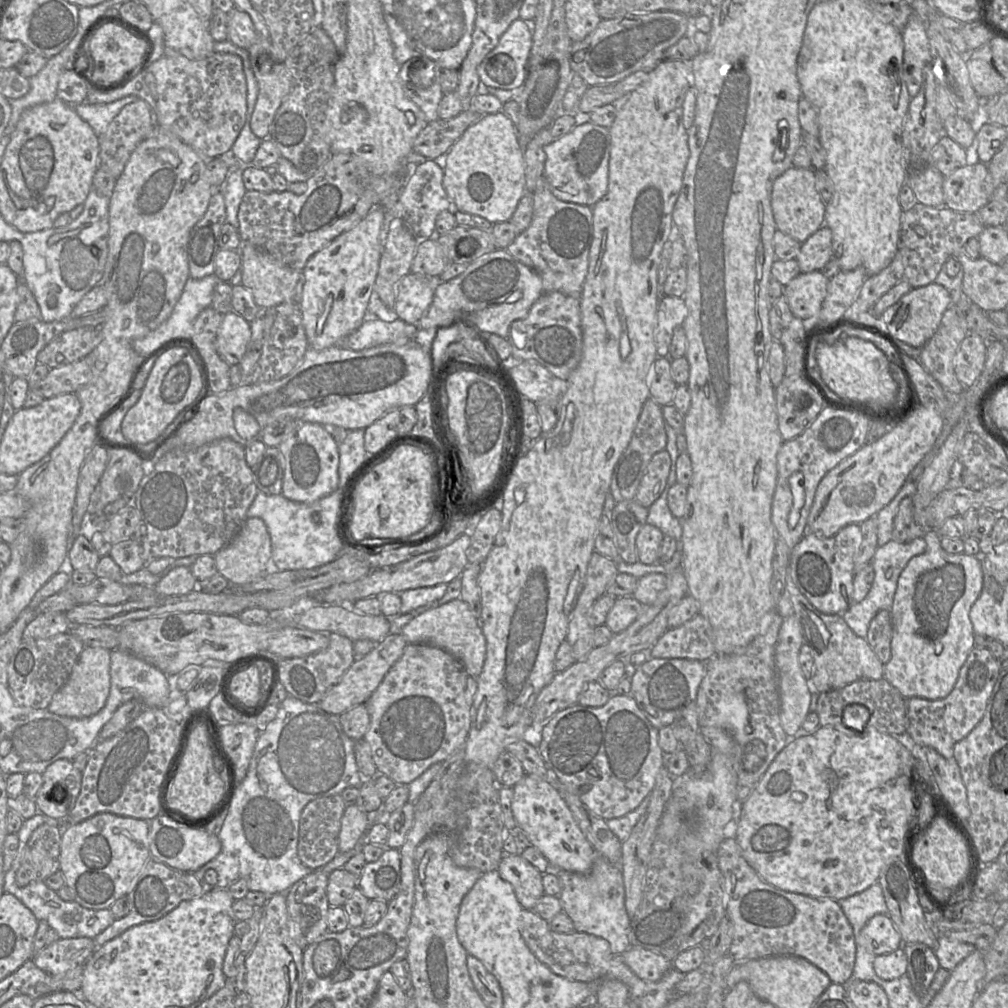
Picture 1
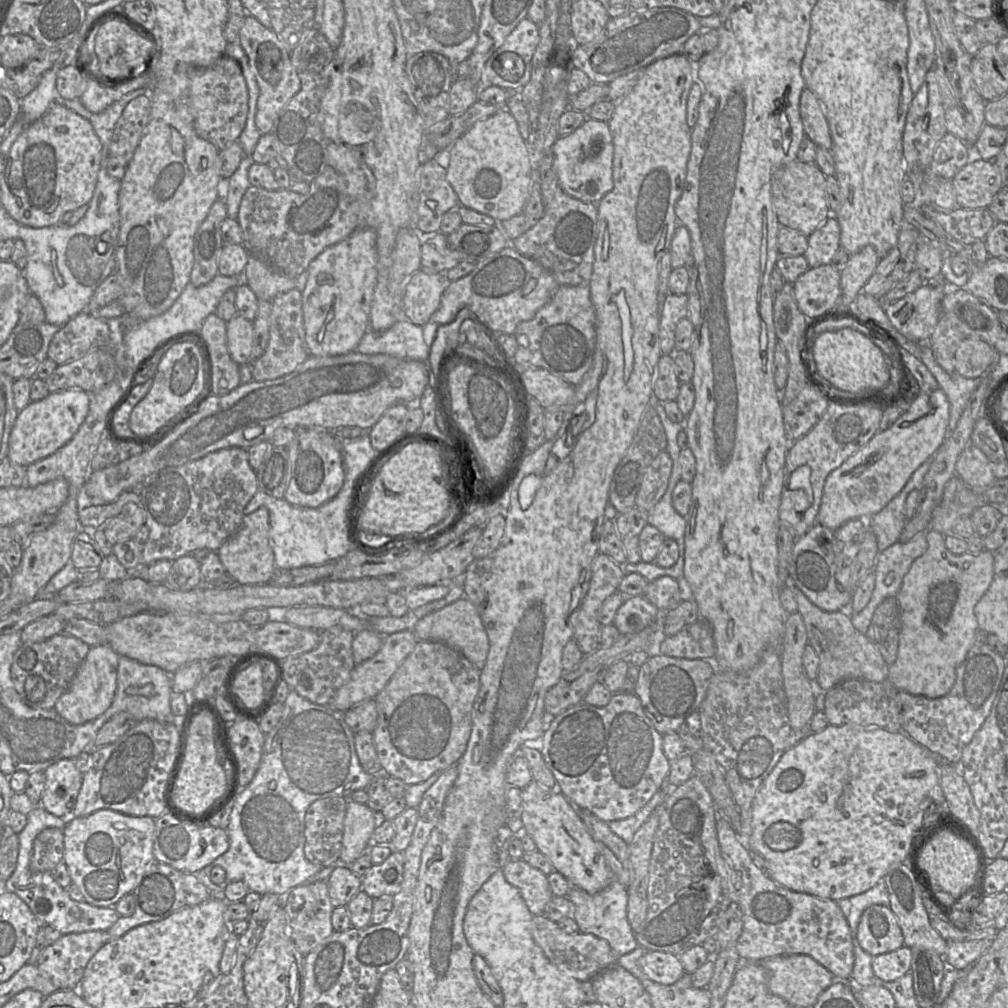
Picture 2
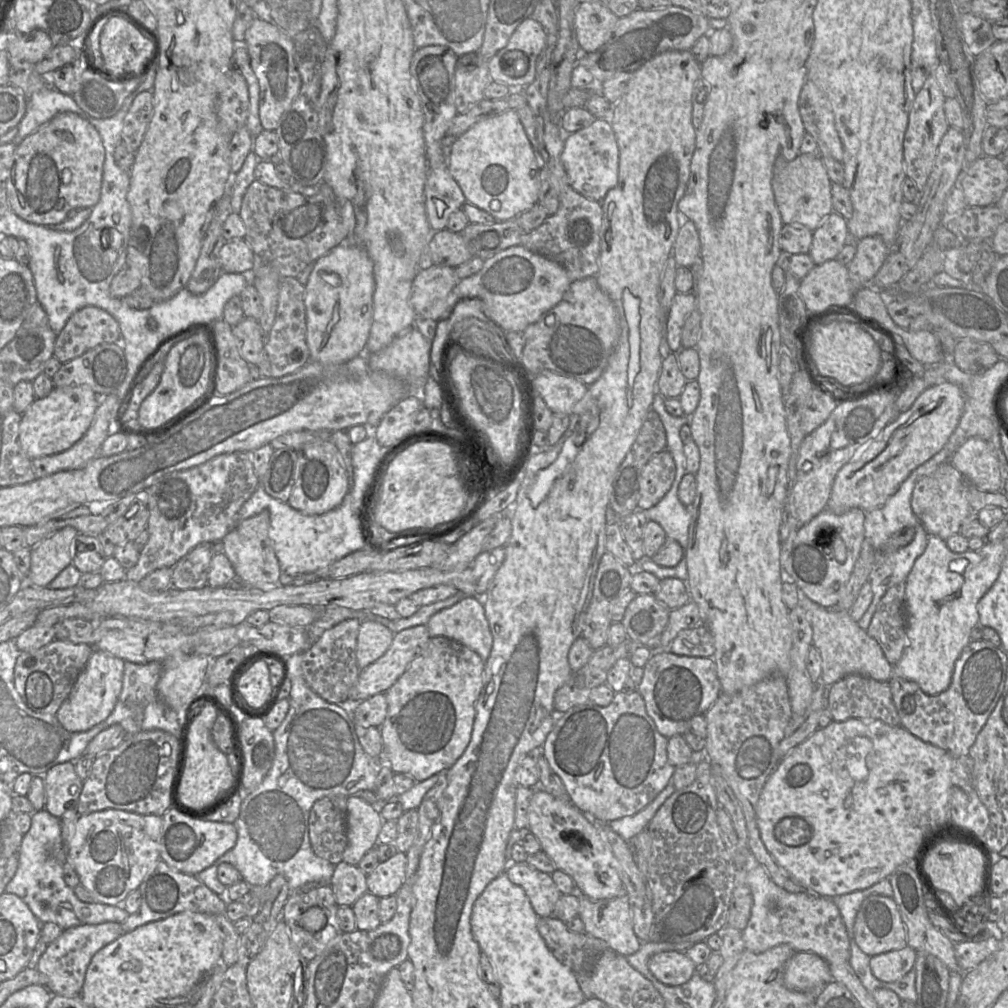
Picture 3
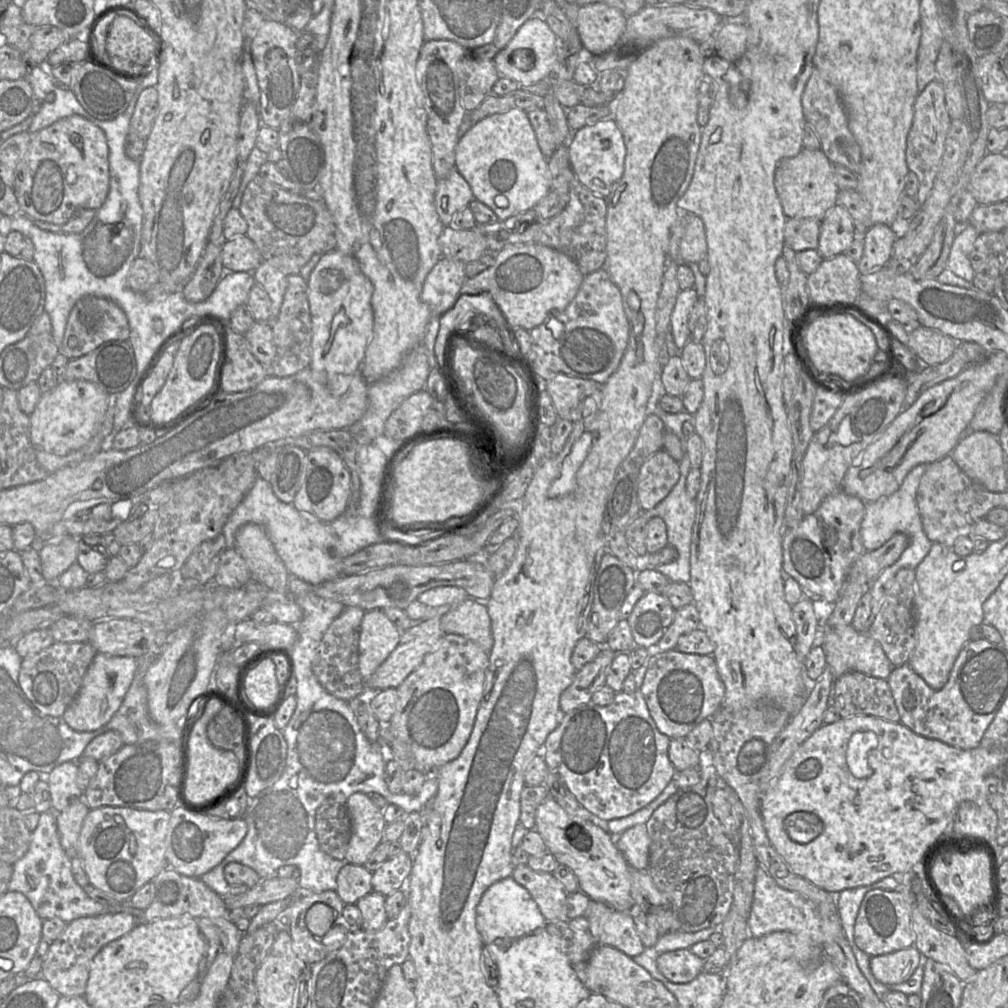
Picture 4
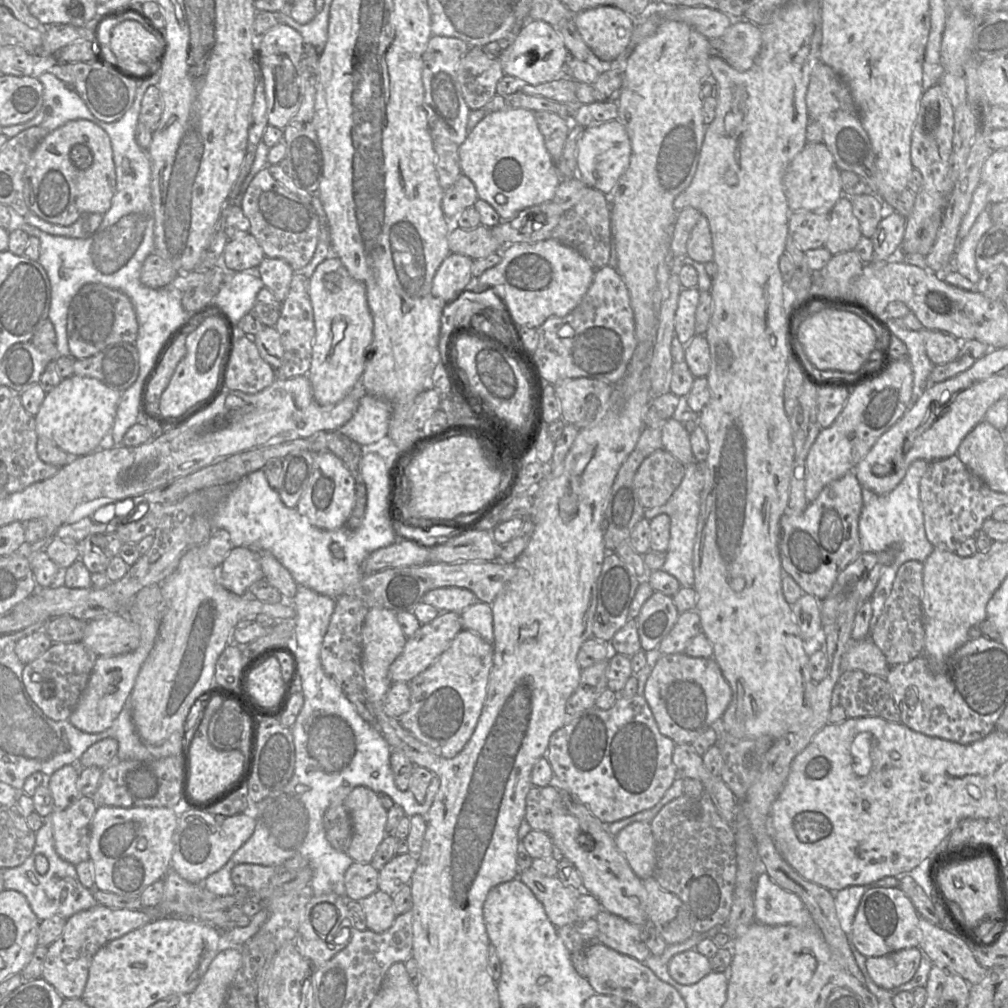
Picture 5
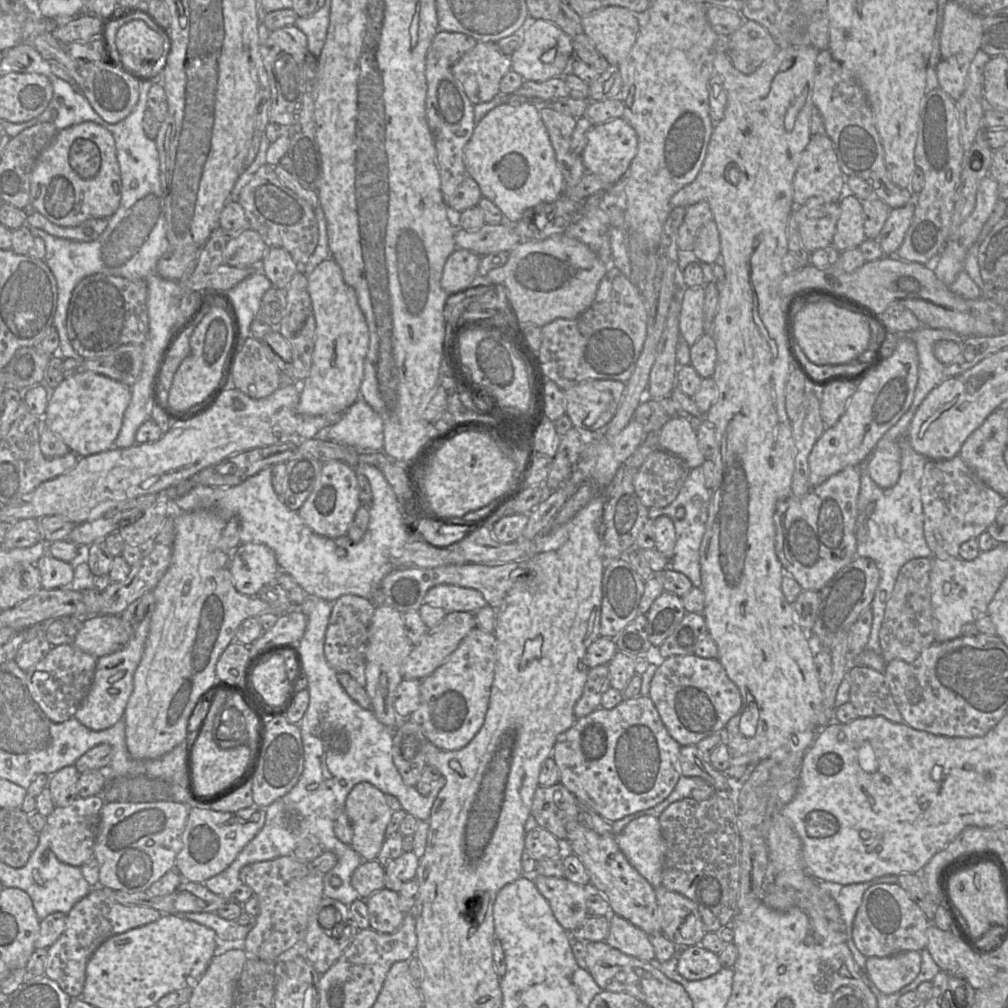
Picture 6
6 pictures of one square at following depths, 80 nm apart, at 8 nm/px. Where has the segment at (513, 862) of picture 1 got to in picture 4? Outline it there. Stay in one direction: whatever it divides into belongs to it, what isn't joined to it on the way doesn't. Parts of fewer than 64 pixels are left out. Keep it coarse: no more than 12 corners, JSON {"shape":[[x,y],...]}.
{"shape":[[516,865],[511,878],[547,922],[568,921],[568,893],[551,873]]}

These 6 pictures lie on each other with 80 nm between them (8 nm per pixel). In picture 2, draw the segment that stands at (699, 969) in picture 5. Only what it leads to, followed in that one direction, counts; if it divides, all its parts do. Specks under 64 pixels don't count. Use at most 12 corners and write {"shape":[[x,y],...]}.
{"shape":[[649,950],[638,966],[650,980],[674,984],[686,973],[679,957]]}

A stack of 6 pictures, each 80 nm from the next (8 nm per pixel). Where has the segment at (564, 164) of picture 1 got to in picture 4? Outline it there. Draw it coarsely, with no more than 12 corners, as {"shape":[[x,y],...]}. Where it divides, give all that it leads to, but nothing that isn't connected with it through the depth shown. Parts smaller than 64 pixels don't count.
{"shape":[[613,118],[574,132],[577,179],[607,198],[624,173],[626,146]]}

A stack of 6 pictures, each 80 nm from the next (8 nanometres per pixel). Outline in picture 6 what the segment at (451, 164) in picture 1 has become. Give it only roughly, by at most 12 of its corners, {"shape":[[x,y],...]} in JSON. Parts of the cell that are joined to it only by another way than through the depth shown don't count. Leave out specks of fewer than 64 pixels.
{"shape":[[501,103],[464,147],[508,223],[566,189],[540,108]]}

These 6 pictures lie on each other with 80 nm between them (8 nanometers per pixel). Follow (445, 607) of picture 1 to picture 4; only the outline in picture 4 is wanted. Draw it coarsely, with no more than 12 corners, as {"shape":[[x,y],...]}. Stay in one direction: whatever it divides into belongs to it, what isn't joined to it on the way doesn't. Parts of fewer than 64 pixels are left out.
{"shape":[[468,597],[440,618],[489,654],[493,646],[487,600]]}

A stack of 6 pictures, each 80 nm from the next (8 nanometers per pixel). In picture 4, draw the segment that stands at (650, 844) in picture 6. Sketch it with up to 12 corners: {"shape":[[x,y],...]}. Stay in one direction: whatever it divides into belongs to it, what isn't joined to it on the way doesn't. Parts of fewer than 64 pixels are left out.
{"shape":[[645,824],[616,838],[630,868],[647,871],[650,837]]}

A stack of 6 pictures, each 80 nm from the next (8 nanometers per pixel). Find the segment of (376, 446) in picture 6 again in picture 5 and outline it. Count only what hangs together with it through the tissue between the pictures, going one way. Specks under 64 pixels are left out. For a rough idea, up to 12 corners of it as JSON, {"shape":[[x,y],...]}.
{"shape":[[366,393],[338,431],[361,446],[388,434],[390,402]]}

